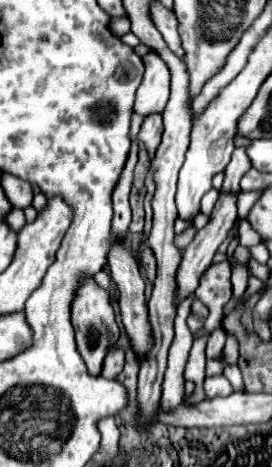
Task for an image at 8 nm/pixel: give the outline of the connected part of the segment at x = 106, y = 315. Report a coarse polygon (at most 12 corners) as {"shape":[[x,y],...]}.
{"shape":[[83,275],[71,303],[77,351],[91,375],[119,337],[111,295]]}

